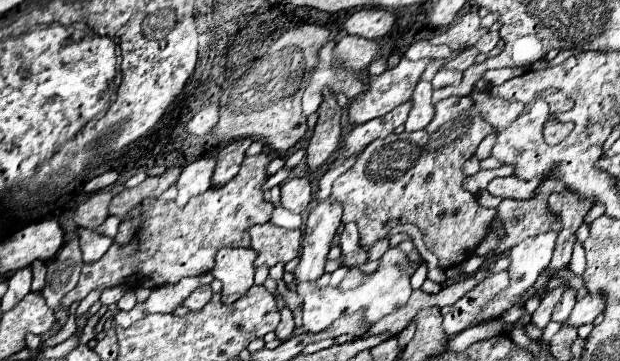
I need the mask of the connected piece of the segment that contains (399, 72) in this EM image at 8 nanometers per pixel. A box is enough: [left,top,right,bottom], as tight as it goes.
[347,57,433,125]

